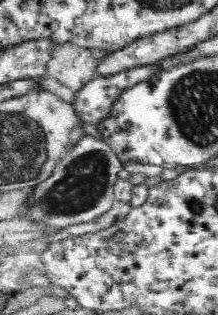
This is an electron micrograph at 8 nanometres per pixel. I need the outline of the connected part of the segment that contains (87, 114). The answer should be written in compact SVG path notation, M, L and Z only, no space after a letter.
M144 64L134 66L115 74L100 75L84 85L73 95L67 94L74 105L74 111L79 115L81 122L96 127L102 124L111 114L114 101L126 89L134 87L150 79L152 75L160 73L158 64Z

